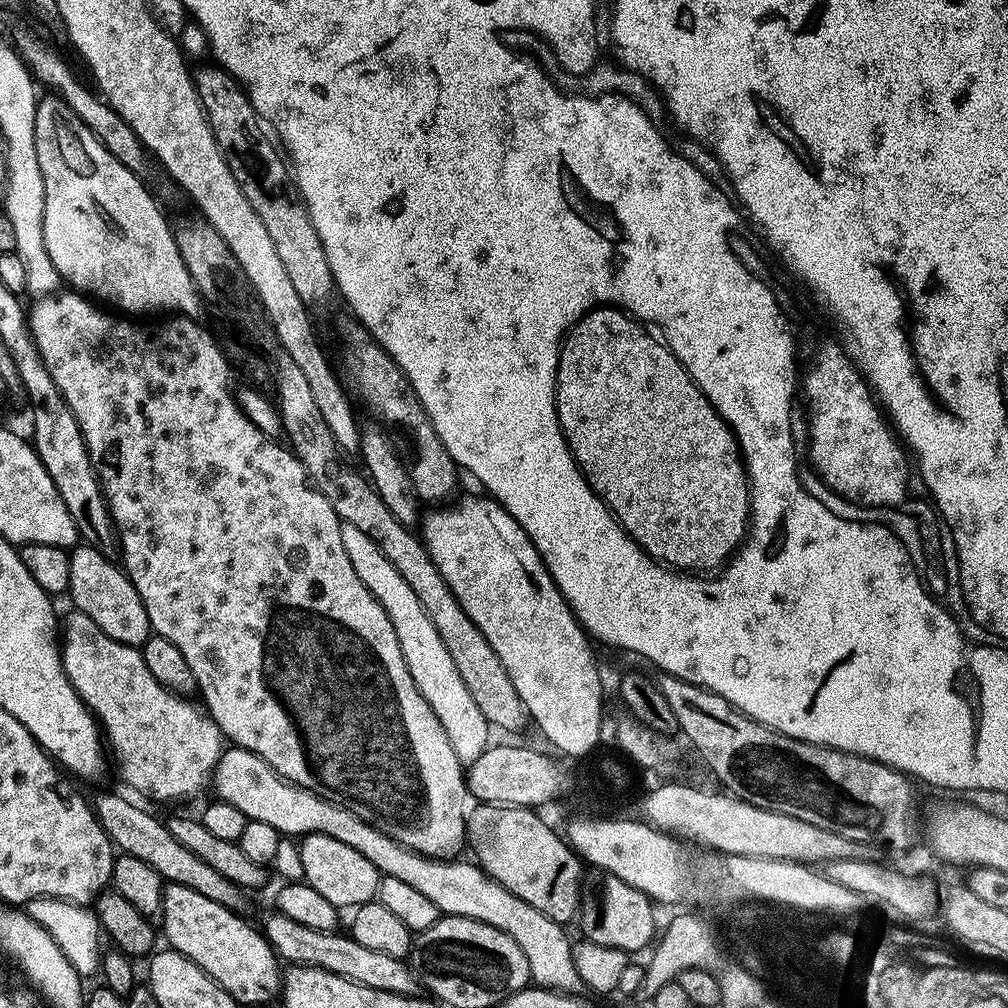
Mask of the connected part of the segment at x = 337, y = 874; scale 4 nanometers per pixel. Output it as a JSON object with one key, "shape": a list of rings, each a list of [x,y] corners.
{"shape":[[[313,832],[299,841],[304,880],[330,902],[337,910],[355,909],[361,904],[371,904],[377,899],[382,874],[354,846],[346,846],[346,842],[338,842],[338,838],[330,838],[321,832]]]}

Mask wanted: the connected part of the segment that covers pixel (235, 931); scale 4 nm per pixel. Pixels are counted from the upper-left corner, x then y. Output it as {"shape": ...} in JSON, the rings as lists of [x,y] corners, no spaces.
{"shape":[[[168,884],[164,890],[162,936],[168,939],[167,947],[171,951],[180,952],[197,964],[236,999],[237,1005],[268,1004],[275,996],[277,999],[282,988],[282,972],[276,969],[277,953],[257,929],[256,933],[236,915],[233,909],[210,902],[210,898],[202,898],[198,890]]]}

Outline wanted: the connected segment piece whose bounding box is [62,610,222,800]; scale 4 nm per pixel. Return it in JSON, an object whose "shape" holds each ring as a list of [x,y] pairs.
{"shape":[[[75,610],[69,612],[69,616],[65,620],[63,617],[62,620],[64,675],[102,725],[106,740],[108,735],[107,743],[110,748],[112,743],[113,750],[120,755],[121,778],[130,787],[137,788],[140,792],[149,792],[160,800],[172,800],[175,796],[192,796],[204,787],[209,787],[222,753],[220,727],[214,723],[211,716],[202,711],[199,703],[191,704],[188,701],[191,699],[162,687],[154,678],[154,674],[146,670],[144,653],[140,648],[131,648],[128,644],[111,640],[109,636],[102,634],[102,630],[98,630],[98,626],[94,626],[94,622],[90,622],[90,618],[86,618],[86,614]]]}

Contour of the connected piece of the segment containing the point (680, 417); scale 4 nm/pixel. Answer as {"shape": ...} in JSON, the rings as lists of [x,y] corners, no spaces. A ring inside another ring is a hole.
{"shape":[[[608,310],[592,312],[588,318],[574,322],[570,342],[566,342],[566,348],[564,348],[566,360],[558,358],[558,362],[566,363],[562,365],[560,374],[554,374],[554,424],[556,424],[556,430],[560,430],[564,436],[564,442],[568,448],[568,458],[578,476],[578,484],[584,482],[584,486],[588,488],[586,492],[597,494],[603,507],[607,508],[614,517],[615,527],[617,529],[620,527],[619,531],[625,537],[628,535],[640,547],[637,549],[643,555],[651,557],[653,561],[672,570],[716,567],[719,569],[741,547],[750,528],[750,485],[746,461],[742,455],[737,433],[734,431],[733,425],[726,423],[720,417],[718,410],[706,398],[699,383],[692,379],[692,375],[684,369],[682,362],[678,362],[678,358],[668,349],[667,344],[661,342],[655,335],[652,337],[648,333],[651,331],[645,324],[634,324],[634,322],[644,322],[644,320],[634,314],[618,314],[618,312],[608,312]]]}

